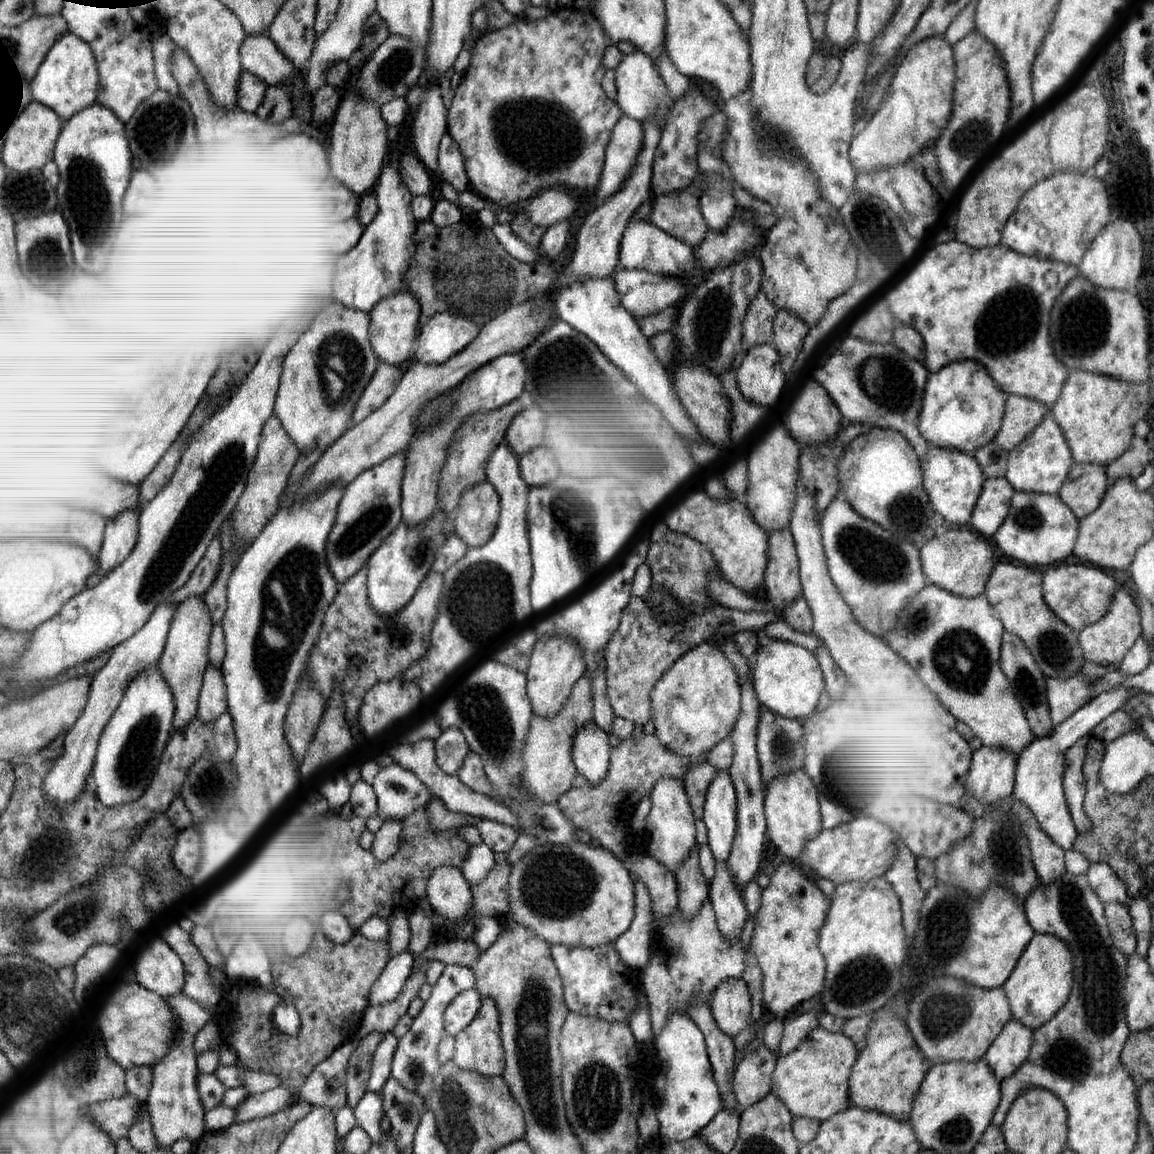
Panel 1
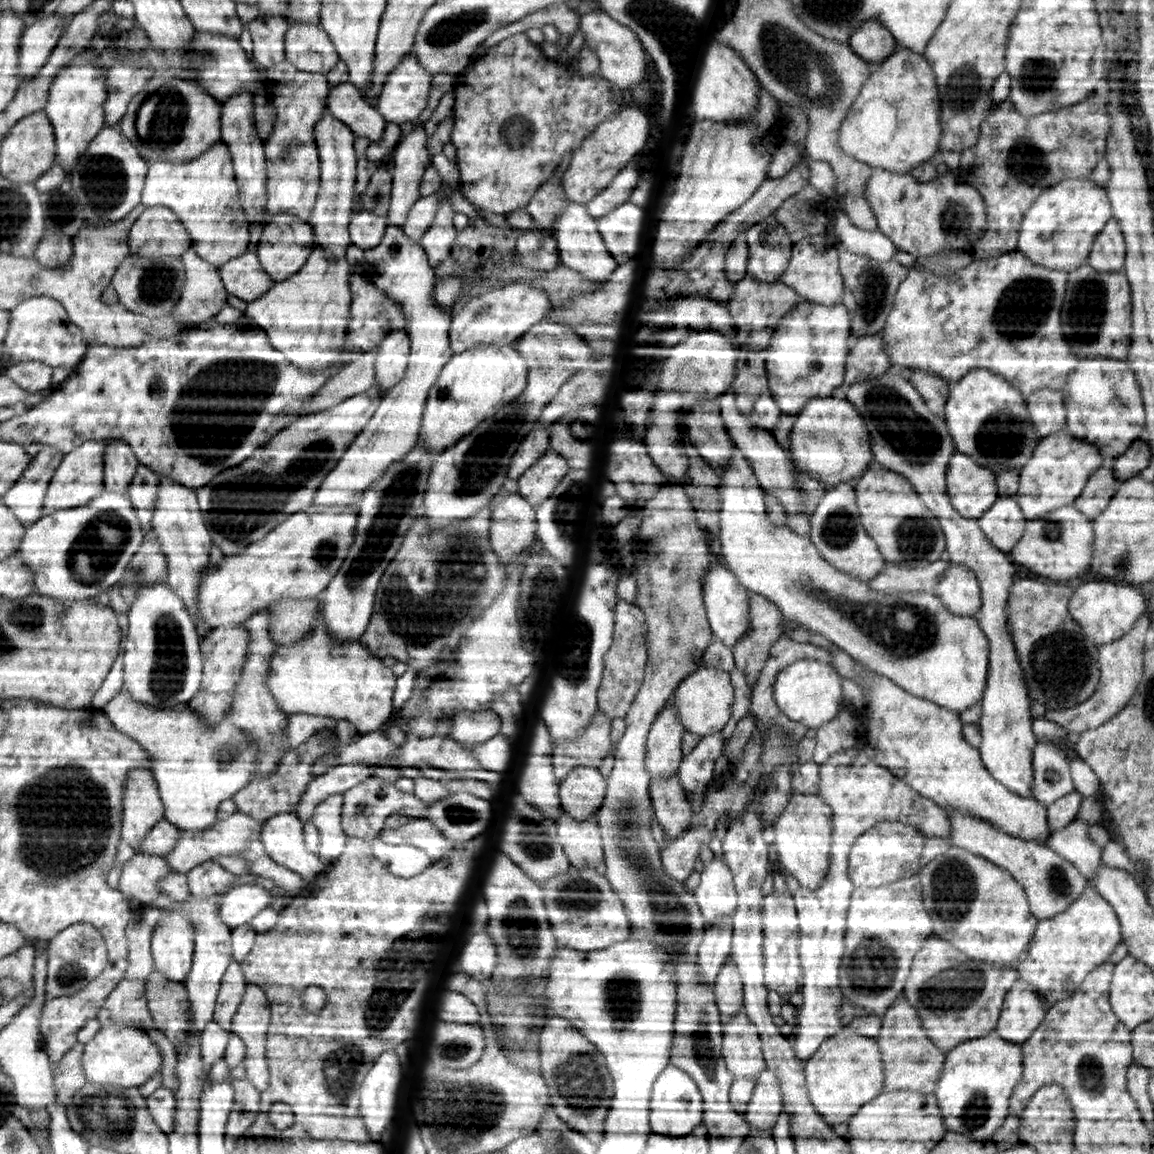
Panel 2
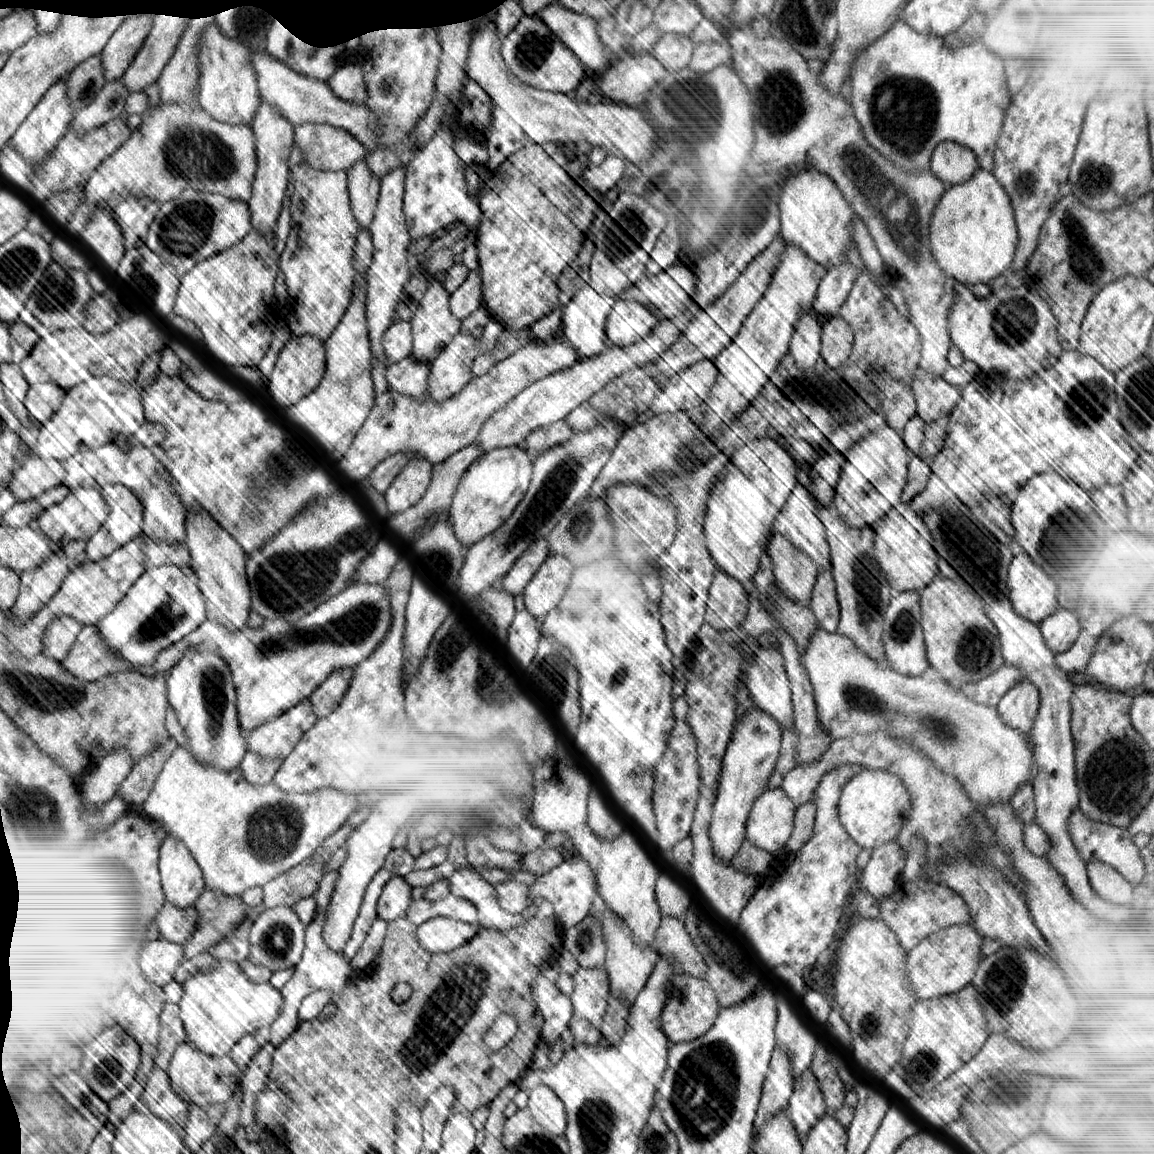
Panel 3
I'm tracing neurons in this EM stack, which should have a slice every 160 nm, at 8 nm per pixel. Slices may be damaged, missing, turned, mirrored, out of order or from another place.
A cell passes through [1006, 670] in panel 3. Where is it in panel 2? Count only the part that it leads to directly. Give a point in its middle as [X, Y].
[895, 579]

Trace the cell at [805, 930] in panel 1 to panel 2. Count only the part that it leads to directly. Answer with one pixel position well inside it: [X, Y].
[783, 973]

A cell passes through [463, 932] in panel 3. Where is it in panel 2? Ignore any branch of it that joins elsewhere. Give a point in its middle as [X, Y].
[406, 861]

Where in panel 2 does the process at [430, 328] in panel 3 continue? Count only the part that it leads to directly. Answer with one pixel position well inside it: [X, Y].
[411, 157]

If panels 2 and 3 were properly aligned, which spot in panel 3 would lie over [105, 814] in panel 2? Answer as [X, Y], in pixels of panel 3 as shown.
[148, 905]

